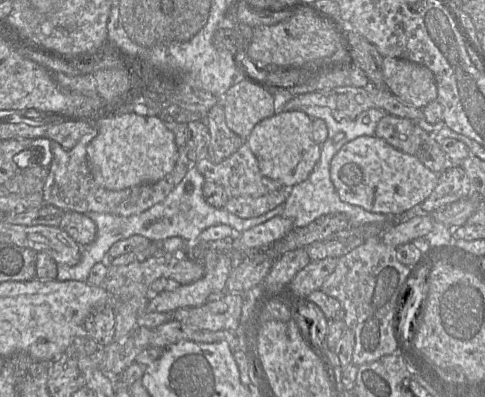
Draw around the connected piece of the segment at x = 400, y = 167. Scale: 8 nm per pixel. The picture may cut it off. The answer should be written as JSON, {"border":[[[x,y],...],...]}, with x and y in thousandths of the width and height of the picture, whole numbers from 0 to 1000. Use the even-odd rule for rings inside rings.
{"border":[[[773,340],[742,343],[709,363],[682,403],[680,446],[707,509],[798,544],[825,544],[864,519],[891,486],[905,453],[905,438],[885,428],[858,393],[814,375]]]}

